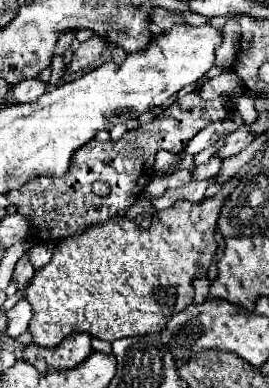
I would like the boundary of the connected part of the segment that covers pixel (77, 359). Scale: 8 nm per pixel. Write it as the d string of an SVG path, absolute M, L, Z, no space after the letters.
M74 332L66 336L56 348L42 348L38 344L28 344L22 348L22 358L36 366L40 372L74 368L92 352L90 336L86 332Z

